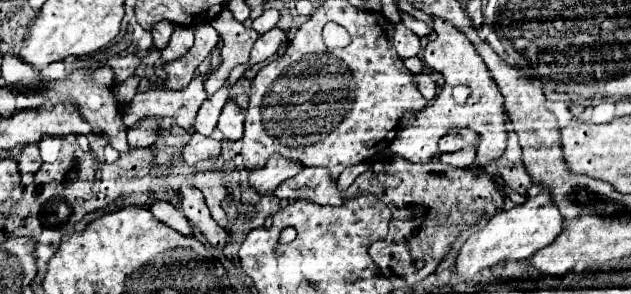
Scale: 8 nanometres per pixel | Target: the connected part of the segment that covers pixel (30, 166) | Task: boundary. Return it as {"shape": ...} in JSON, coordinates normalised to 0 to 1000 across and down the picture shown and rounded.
{"shape":[[[41,493],[29,541],[32,588],[57,588],[63,575],[63,561],[67,561],[67,541],[60,520],[60,493]]]}

